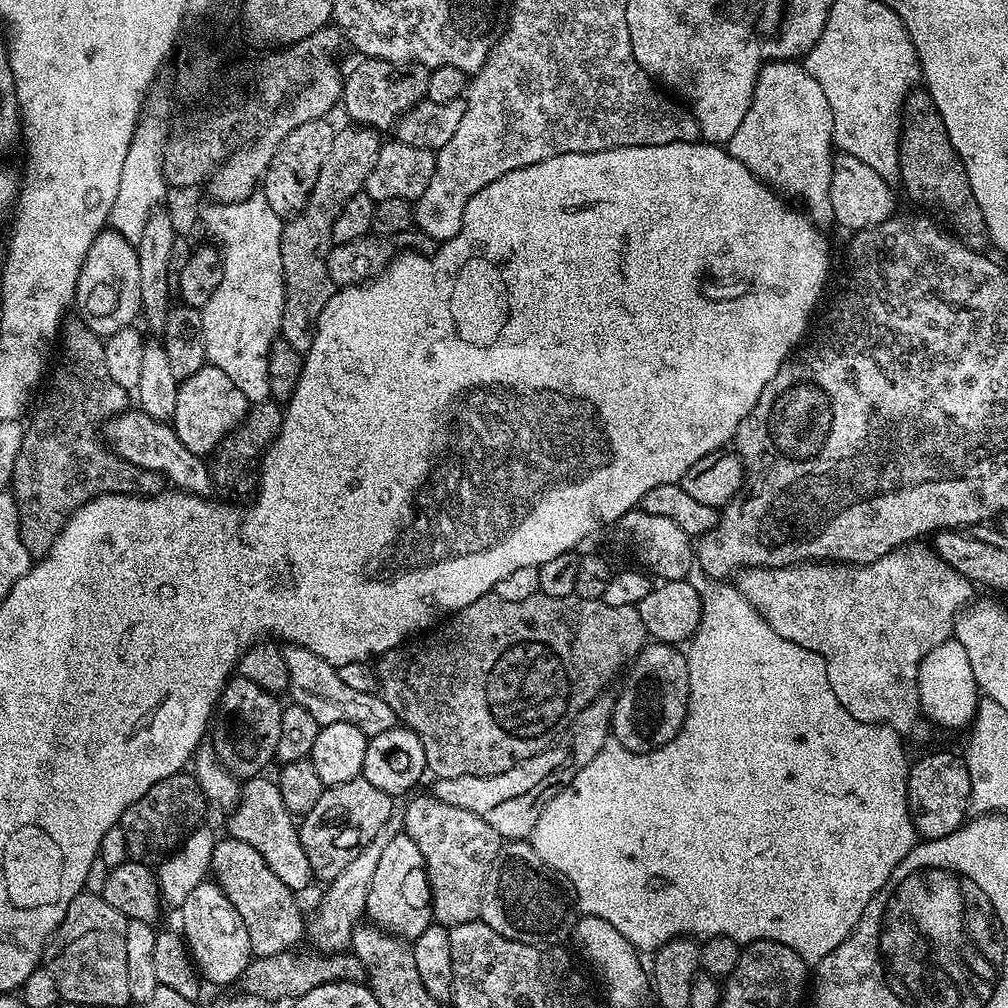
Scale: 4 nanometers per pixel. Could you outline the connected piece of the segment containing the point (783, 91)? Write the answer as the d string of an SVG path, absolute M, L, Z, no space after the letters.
M773 60L761 68L750 110L746 110L746 118L734 130L734 138L728 140L726 150L769 188L793 201L801 200L796 202L803 205L817 225L824 226L832 220L832 111L826 94L822 94L822 86L799 63Z

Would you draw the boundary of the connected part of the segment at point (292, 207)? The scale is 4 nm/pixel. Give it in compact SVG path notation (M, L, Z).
M327 119L311 120L289 127L289 132L280 137L278 150L264 175L262 191L266 202L270 202L270 210L281 218L298 215L314 190L314 182L318 182L318 170L322 170L322 162L326 162L326 154L330 154L337 133L328 123Z

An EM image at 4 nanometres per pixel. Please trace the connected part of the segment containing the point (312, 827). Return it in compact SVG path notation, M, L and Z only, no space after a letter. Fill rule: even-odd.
M363 778L342 782L333 788L325 787L322 798L299 821L302 850L310 858L310 870L320 882L331 882L358 858L358 854L386 826L394 814L393 797L387 796L378 786L370 786Z

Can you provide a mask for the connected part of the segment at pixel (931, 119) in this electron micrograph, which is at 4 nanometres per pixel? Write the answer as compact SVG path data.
M916 90L909 95L908 99L904 102L904 110L902 113L902 131L900 133L900 178L899 183L904 184L904 188L908 191L908 196L916 204L921 204L924 208L937 208L938 211L944 212L946 219L952 223L951 231L954 233L955 239L959 240L960 243L967 246L971 252L983 253L984 247L989 247L990 237L988 234L988 227L986 226L986 218L982 218L982 206L978 206L978 198L974 198L974 190L970 186L970 178L966 178L966 166L962 166L960 156L954 150L954 146L950 142L950 138L946 134L946 126L942 124L942 118L938 114L938 110L934 106L934 102L930 98L930 94L926 90Z

